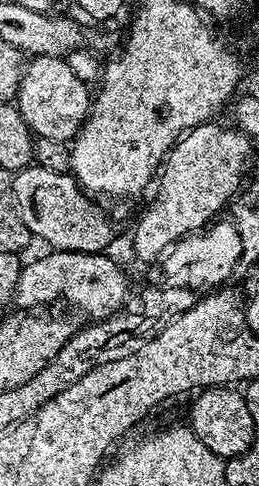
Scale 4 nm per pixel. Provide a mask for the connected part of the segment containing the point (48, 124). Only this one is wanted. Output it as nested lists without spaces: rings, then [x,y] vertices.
[[[36,55],[25,64],[16,106],[37,138],[69,144],[86,122],[91,102],[91,88],[68,69],[65,58]]]

